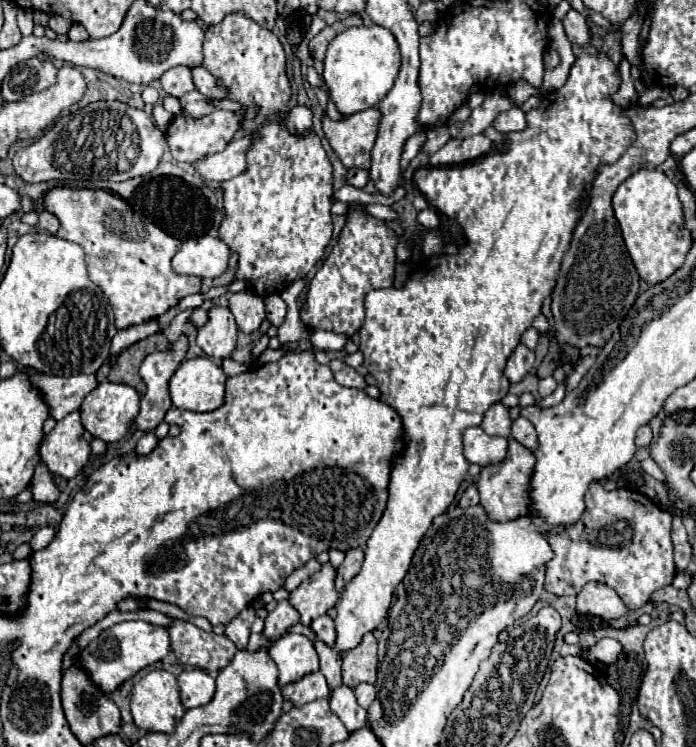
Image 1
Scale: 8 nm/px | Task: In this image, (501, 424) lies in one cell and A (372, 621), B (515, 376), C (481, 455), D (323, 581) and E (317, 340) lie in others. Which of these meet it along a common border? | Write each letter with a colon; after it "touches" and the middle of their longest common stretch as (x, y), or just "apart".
A: touches (487, 409)
B: apart
C: touches (492, 435)
D: apart
E: apart

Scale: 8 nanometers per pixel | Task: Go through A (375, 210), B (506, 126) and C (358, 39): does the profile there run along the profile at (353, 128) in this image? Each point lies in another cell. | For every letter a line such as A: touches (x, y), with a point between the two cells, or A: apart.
A: apart
B: apart
C: touches (359, 111)

